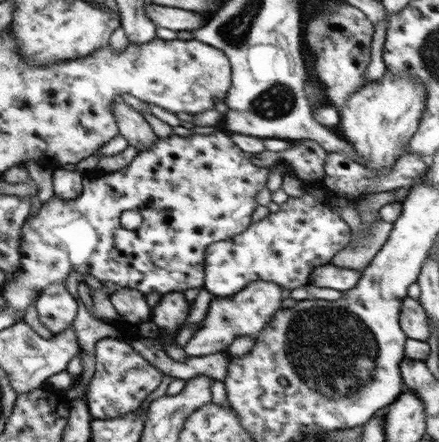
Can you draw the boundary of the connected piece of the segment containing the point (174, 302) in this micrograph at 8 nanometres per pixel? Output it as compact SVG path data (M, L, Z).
M172 292L162 295L162 299L152 307L149 320L159 327L158 340L163 344L166 354L175 362L185 362L189 356L181 346L175 344L175 335L185 322L191 304L184 297L184 292Z

